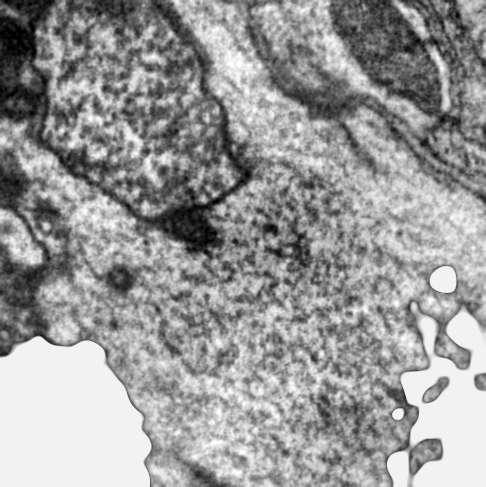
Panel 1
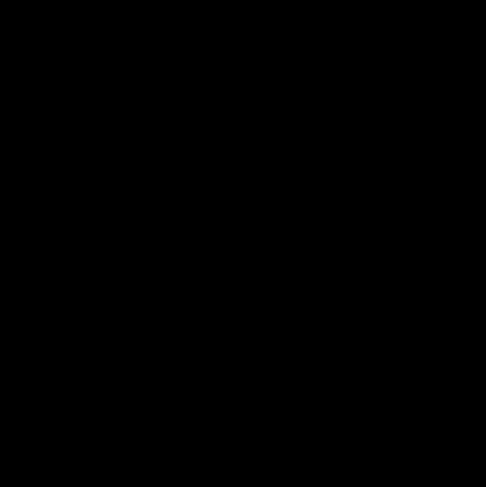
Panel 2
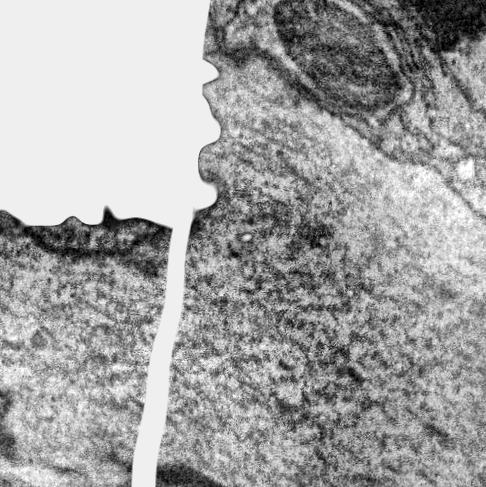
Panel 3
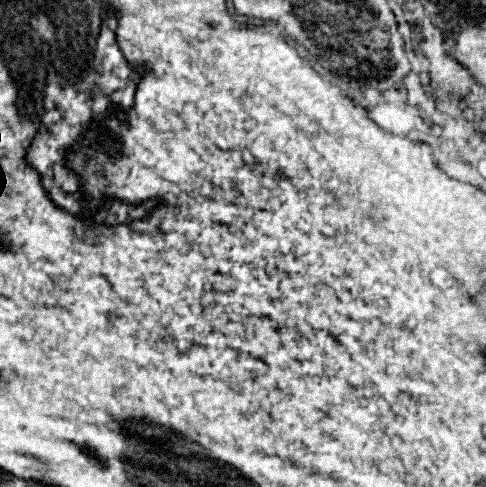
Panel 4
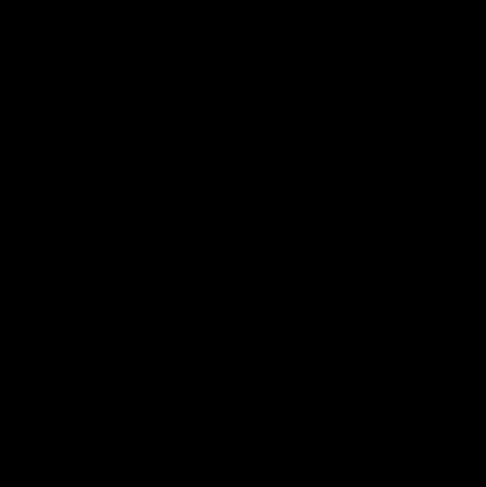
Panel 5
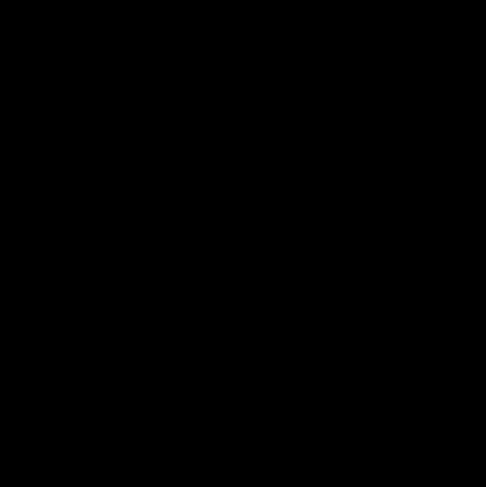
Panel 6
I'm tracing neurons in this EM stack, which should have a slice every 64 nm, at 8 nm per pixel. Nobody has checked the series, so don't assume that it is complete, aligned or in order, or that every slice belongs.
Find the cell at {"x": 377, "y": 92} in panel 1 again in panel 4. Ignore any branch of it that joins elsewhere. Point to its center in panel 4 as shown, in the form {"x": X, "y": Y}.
{"x": 348, "y": 26}

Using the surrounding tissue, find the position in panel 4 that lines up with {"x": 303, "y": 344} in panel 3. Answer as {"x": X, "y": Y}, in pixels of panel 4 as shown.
{"x": 302, "y": 323}

